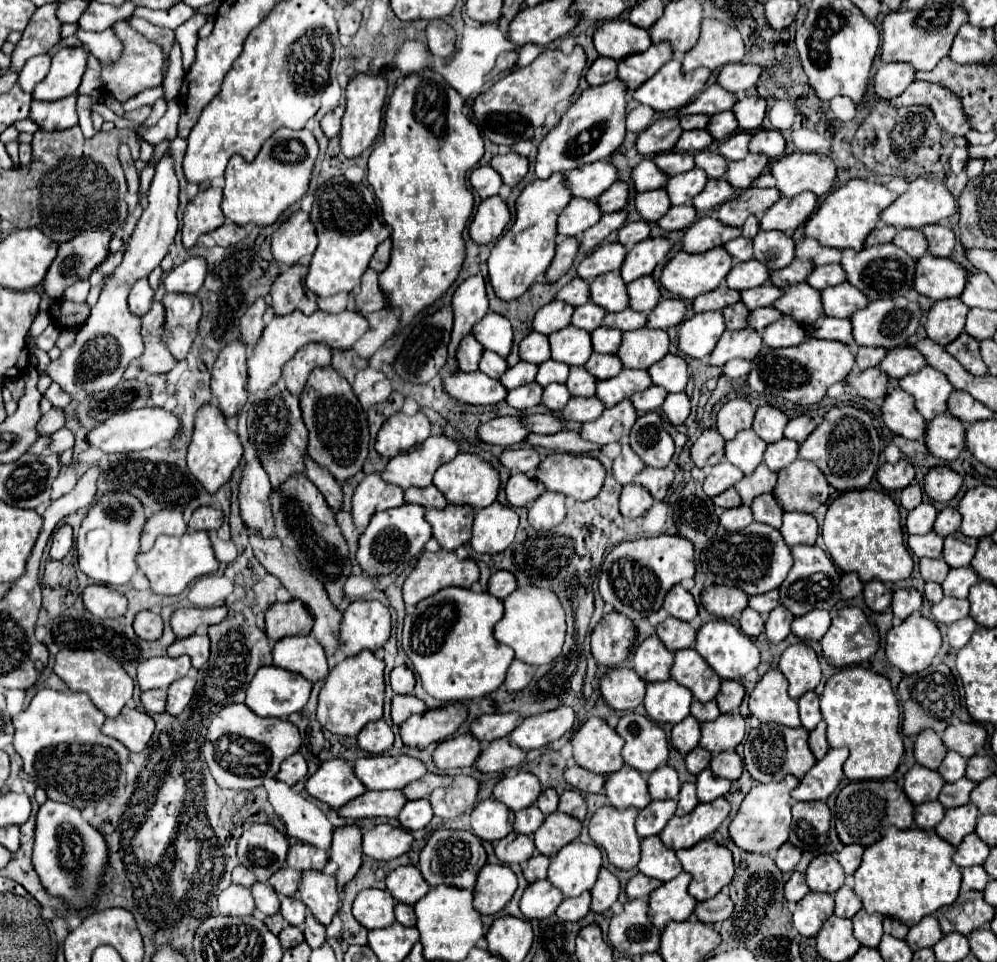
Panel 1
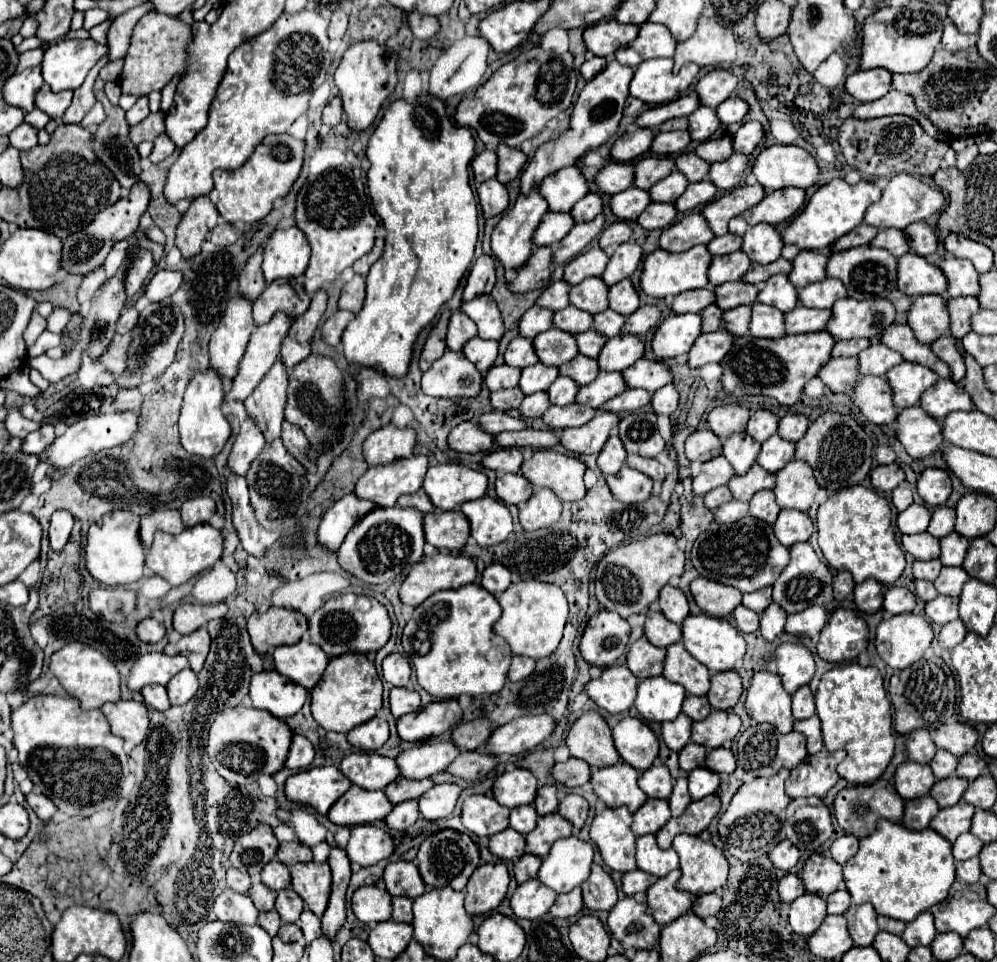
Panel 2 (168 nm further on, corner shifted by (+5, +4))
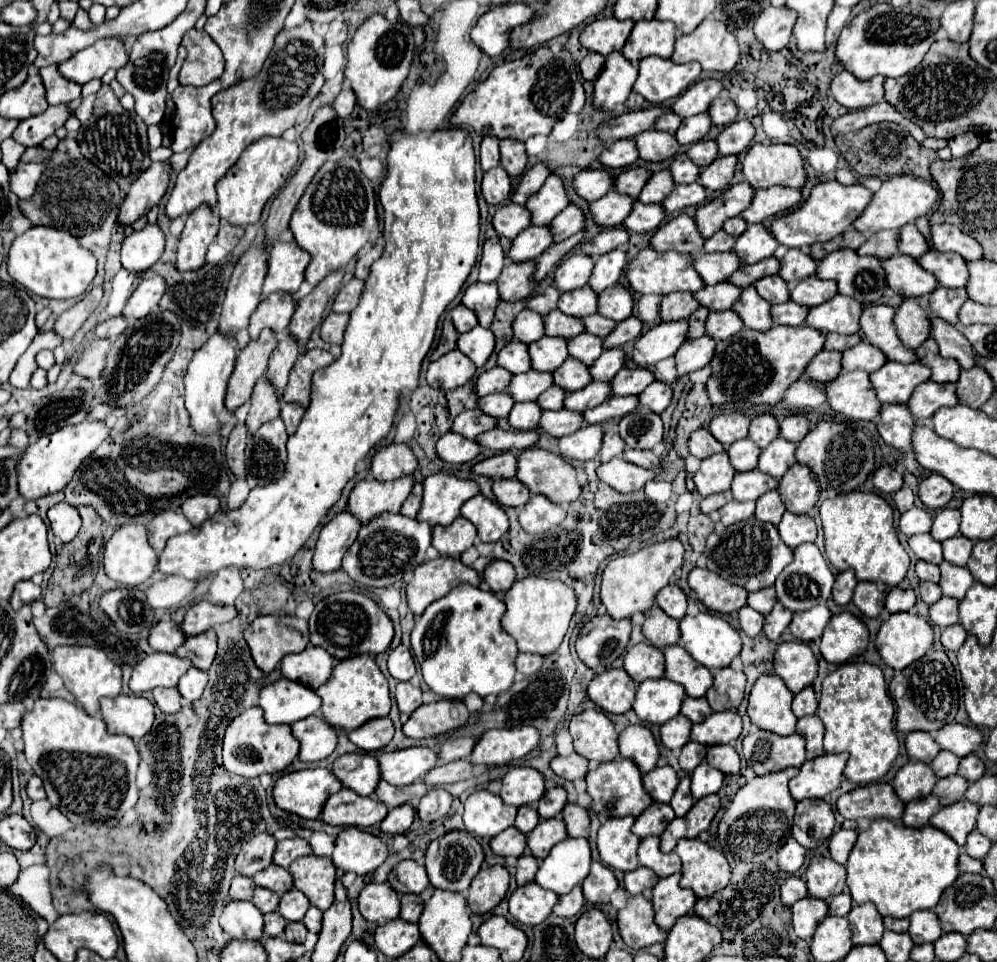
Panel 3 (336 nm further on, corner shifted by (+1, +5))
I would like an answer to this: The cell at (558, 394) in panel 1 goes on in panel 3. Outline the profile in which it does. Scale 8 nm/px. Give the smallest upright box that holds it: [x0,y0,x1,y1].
[509,402,541,430]

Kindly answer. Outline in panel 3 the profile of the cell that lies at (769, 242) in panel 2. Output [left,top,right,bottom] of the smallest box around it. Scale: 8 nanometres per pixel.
[733,224,777,264]

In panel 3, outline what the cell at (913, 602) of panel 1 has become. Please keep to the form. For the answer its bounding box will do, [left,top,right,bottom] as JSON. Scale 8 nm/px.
[885,588,915,614]

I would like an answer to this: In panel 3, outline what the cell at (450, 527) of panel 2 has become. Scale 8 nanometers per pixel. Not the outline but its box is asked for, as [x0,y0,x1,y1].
[433,518,475,556]

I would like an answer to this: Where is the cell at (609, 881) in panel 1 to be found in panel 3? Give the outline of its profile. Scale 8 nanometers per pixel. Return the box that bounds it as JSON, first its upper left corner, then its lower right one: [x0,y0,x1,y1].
[583,862,619,906]

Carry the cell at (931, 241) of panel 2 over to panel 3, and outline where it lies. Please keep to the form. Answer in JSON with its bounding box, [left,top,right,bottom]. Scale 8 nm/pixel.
[897,224,929,258]

